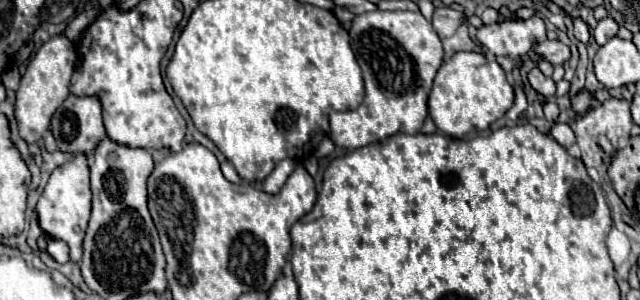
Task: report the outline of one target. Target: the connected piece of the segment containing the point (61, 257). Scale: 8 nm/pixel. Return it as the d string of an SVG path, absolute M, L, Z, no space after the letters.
M51 240L48 243L46 250L57 262L61 264L70 260L69 248L63 241Z

